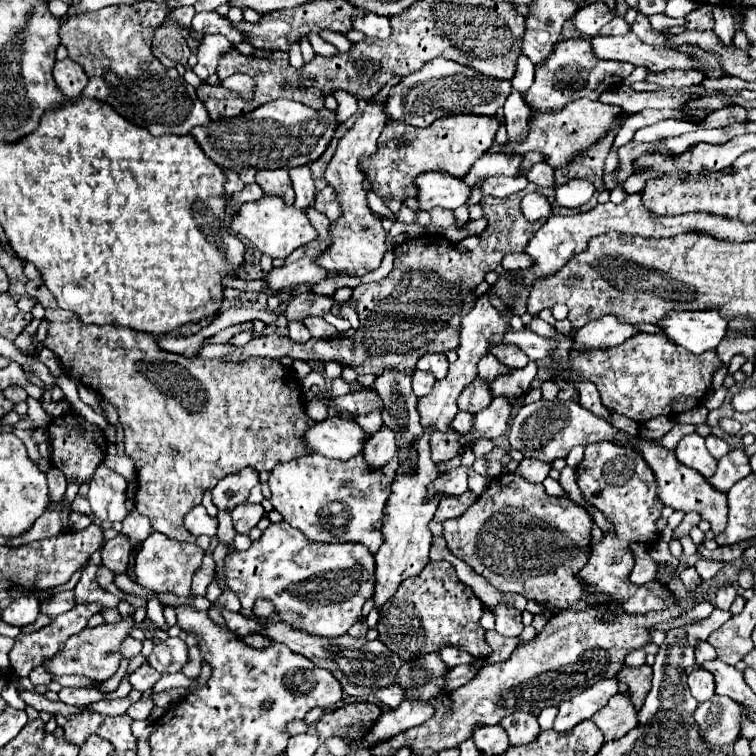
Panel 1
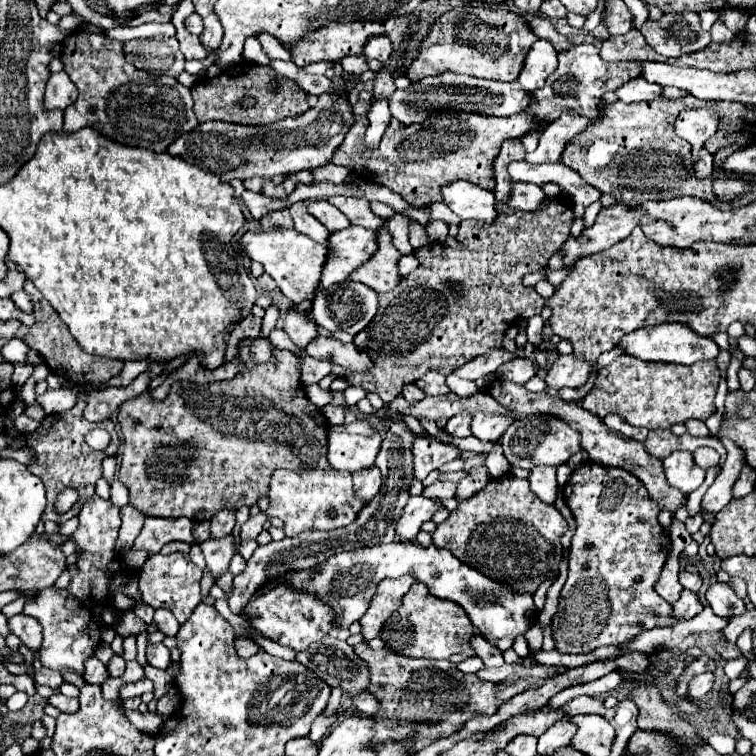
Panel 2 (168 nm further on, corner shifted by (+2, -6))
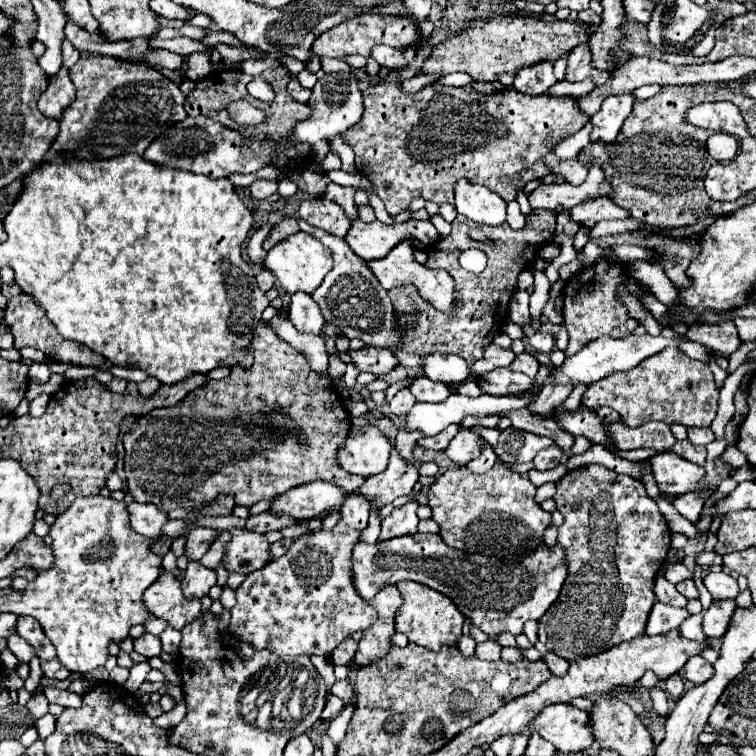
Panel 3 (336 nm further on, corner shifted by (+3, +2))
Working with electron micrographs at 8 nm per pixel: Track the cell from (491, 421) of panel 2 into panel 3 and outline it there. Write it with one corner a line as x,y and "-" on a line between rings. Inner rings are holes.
463,427
463,429
453,437
453,441
449,443
447,455
449,455
455,463
465,465
465,463
469,463
471,459
477,459
477,457
481,455
481,445
483,445
483,437
481,437
477,431

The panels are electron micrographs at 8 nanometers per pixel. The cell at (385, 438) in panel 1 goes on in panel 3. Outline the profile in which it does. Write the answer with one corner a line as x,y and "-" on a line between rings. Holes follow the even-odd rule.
349,493
341,507
343,517
335,529
301,537
283,557
249,573
235,589
237,605
231,609
229,631
255,649
271,649
281,657
295,657
329,655
345,637
371,627
377,611
357,595
349,567
353,545
369,519
369,505
365,495

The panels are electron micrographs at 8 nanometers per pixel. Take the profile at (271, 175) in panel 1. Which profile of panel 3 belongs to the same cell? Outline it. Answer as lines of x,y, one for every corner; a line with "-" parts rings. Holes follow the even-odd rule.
281,217
281,219
271,227
271,231
269,231
269,235
267,235
265,243
263,243
263,249
265,249
265,251
271,249
275,243
279,243
281,239
285,239
287,235
297,233
297,231
299,231
299,225
297,225
295,217

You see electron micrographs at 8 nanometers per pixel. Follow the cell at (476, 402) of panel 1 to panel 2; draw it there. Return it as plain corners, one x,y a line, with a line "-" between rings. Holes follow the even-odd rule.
460,413
460,415
452,417
446,425
446,433
452,437
470,437
470,415

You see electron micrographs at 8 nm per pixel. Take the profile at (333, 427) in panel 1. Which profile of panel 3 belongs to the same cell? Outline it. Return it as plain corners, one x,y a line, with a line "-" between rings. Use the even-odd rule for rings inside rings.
377,425
373,429
361,429
361,433
357,433
357,429
351,427
345,443
337,451
337,461
349,473
367,479
385,471
389,451
389,439
379,431

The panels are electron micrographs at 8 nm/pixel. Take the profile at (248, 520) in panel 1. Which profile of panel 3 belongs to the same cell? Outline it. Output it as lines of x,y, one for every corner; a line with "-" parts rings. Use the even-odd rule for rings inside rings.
189,561
185,569
185,579
183,579
183,593
185,597
203,597
209,593
209,589
217,583
217,573
215,569
209,569
201,565
201,561

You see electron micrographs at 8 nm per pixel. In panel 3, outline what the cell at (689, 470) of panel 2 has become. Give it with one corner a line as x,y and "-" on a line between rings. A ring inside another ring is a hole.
657,453
649,459
653,477
657,481
659,491
671,493
671,495
683,495
689,491
705,491
711,487
697,485
699,479
705,475
705,469
699,465
693,465
691,461
685,461
683,457
677,457
677,453

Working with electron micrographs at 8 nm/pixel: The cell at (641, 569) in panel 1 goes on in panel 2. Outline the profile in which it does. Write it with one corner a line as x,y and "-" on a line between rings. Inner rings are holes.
676,549
670,551
670,561
666,561
658,583
654,585
656,593
658,593
660,597
664,597
666,601
670,601
670,603
678,601
678,597
680,597
680,593
682,593
682,585
678,583
678,573
680,573
678,559
680,559
680,553
682,553
682,551
676,551

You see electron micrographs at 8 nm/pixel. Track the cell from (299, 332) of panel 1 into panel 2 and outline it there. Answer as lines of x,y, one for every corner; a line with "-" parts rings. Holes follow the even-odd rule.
298,309
288,311
282,329
300,349
304,349
312,339
318,337
318,325
314,323
314,319
306,311
298,311

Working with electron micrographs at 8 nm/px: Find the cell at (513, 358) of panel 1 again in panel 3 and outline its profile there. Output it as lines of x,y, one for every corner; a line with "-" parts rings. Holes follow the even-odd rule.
519,353
517,357
515,357
515,361
511,363
511,367
509,367
511,371
521,371
521,373
525,373
525,375
529,375
531,379
537,375
537,371
539,371
539,361
531,355
531,353

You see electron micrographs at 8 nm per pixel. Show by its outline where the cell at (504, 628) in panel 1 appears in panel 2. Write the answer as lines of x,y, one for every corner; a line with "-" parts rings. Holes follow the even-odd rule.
388,543
388,545
374,545
374,547
346,551
330,557
328,561
316,565
314,569
288,573
280,579
274,579
256,595
288,579
292,585
298,585
308,593
316,593
322,601
332,605
332,609
338,613
338,619
336,619
338,627
350,627
366,613
378,583
386,577
402,577
402,575
412,575
416,581
424,583
428,591
438,599
456,601
466,611
472,625
478,627
480,635
500,651
510,649
514,639
518,635
524,635
532,627
532,619
528,619
526,615
530,609
534,609
532,593
516,593
510,587
458,561
450,551
438,549
434,545
422,547
418,543

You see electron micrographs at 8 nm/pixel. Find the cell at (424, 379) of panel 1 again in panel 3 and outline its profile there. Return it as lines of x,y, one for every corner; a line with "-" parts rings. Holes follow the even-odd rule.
403,387
391,401
389,401
389,411
393,415
407,415
409,409
415,405
417,401
413,401
413,393
409,393
407,387

